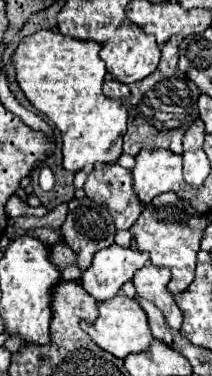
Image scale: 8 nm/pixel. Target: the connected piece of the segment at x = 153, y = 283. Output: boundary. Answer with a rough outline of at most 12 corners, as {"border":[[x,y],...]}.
{"border":[[148,264],[132,282],[140,298],[164,312],[168,326],[182,324],[180,308],[166,288],[172,272]]}

